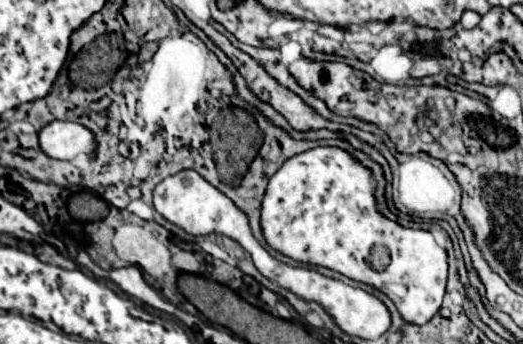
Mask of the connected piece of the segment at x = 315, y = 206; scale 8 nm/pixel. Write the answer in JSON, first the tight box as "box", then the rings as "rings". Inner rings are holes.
{"box":[260,146,448,324],"rings":[[[318,146],[286,160],[286,164],[268,182],[262,200],[260,226],[264,240],[276,252],[296,262],[330,268],[350,280],[378,288],[396,304],[402,320],[408,324],[426,324],[442,306],[448,276],[446,250],[436,244],[430,232],[402,228],[378,214],[372,172],[340,148]]]}

